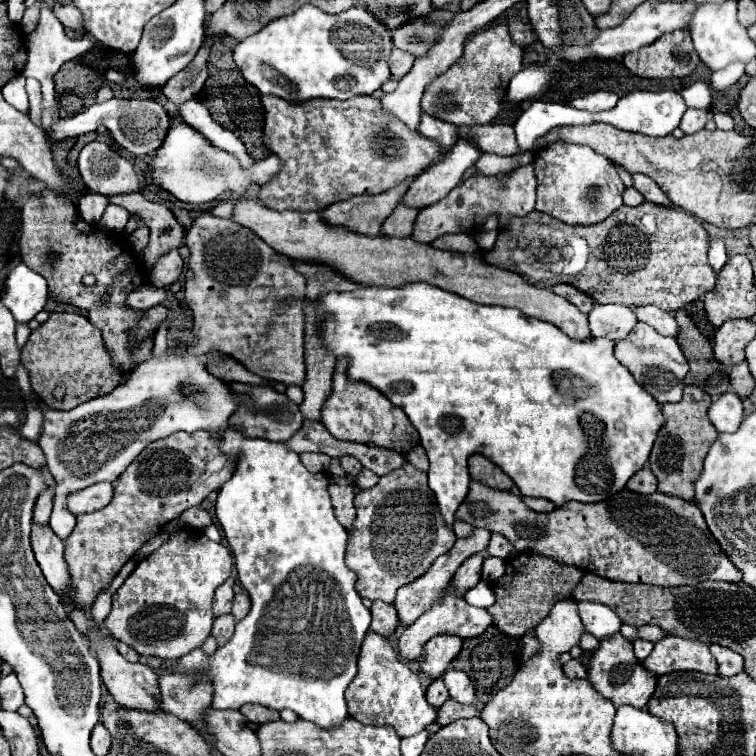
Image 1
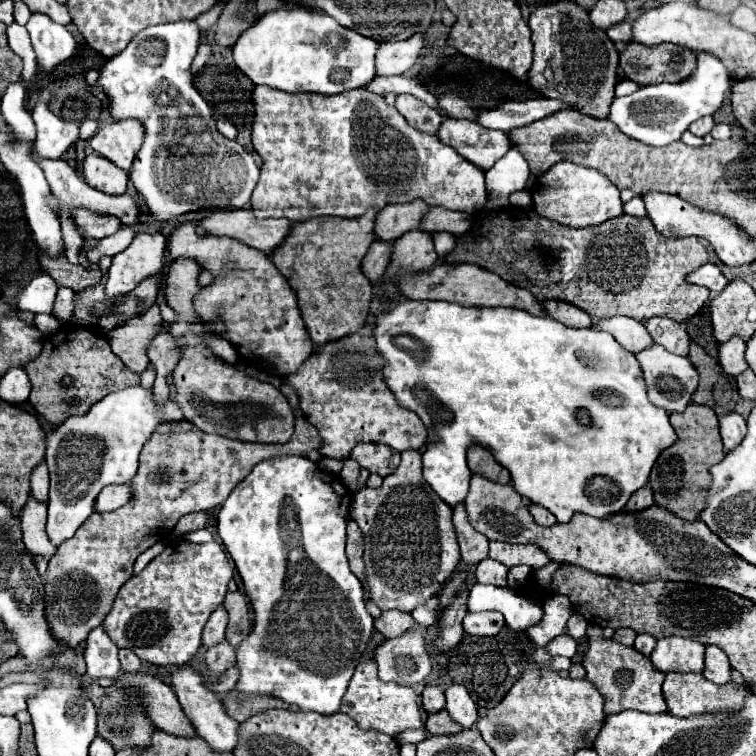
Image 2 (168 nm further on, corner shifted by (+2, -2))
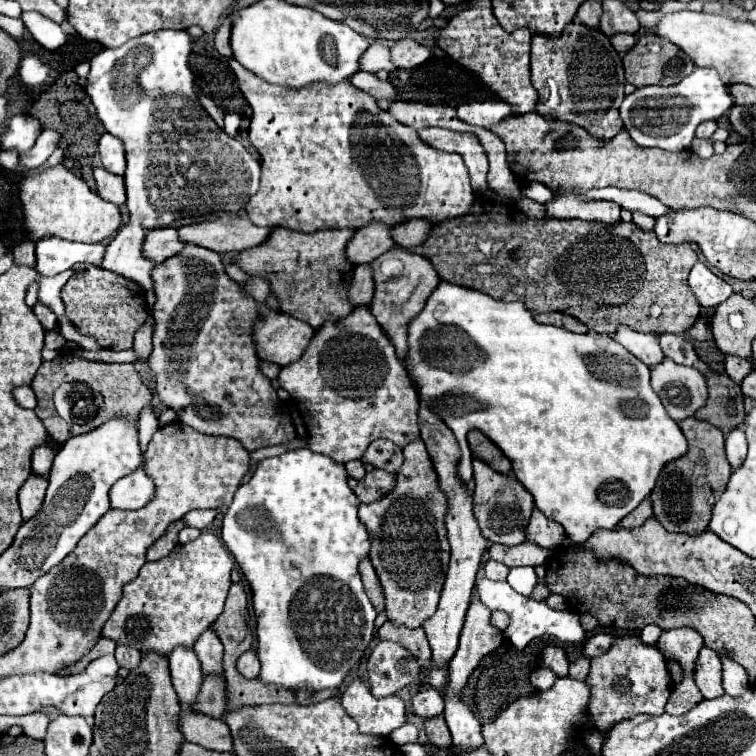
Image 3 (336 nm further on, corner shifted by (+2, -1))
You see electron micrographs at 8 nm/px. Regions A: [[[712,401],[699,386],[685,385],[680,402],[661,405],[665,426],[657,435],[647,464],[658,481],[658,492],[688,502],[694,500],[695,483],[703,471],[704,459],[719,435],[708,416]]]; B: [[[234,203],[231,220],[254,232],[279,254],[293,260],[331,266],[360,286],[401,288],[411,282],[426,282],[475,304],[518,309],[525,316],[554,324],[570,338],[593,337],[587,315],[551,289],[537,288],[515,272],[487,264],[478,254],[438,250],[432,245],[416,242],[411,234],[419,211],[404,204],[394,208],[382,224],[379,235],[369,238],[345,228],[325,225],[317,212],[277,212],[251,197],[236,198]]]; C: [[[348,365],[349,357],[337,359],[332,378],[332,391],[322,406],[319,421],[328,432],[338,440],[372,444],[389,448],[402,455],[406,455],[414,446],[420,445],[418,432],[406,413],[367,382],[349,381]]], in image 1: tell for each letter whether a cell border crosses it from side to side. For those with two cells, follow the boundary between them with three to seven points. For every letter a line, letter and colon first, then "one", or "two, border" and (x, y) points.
A: one
B: two, border (379, 235), (395, 236), (410, 236)
C: one

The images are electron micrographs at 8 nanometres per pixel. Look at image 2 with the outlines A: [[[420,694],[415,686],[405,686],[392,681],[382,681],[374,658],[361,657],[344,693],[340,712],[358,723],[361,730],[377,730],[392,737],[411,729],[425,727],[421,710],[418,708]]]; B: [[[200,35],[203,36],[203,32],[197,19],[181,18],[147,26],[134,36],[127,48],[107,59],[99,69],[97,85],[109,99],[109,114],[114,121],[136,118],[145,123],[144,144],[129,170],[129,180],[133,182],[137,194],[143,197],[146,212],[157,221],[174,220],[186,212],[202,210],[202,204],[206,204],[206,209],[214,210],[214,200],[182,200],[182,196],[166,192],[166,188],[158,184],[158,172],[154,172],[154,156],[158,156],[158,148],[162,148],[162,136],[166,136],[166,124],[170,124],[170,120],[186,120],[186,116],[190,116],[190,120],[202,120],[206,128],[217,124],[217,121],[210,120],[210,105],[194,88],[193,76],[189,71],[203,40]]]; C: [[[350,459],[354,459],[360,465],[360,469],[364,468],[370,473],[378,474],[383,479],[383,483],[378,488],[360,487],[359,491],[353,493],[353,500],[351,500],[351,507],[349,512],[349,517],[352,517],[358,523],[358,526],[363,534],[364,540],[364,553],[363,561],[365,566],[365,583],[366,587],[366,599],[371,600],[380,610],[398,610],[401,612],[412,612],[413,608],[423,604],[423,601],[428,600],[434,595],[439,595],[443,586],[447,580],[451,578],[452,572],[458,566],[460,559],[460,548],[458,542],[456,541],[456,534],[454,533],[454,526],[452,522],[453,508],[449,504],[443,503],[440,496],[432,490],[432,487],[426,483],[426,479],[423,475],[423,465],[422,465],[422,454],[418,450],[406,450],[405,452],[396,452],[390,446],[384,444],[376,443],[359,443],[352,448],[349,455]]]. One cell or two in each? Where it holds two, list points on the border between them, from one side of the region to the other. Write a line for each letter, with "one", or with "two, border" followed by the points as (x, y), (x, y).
A: one
B: one
C: two, border (401, 452), (397, 467), (383, 479)

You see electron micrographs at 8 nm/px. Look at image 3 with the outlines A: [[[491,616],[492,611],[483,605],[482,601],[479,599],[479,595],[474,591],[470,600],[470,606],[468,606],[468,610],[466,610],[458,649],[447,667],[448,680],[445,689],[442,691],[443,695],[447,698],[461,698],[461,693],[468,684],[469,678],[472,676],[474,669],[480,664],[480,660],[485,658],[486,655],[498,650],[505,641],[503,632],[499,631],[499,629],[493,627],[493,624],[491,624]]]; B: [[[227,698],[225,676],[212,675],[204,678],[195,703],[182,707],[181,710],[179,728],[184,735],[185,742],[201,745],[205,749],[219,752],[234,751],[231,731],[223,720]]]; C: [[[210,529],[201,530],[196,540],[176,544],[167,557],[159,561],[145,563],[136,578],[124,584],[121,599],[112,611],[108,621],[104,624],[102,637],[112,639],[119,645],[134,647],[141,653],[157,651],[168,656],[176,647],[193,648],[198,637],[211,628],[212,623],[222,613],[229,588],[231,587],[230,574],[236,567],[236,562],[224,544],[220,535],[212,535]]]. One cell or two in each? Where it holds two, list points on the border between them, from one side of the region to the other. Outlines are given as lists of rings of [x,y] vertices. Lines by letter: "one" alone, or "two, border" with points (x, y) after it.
A: one
B: two, border (185, 707), (202, 712), (208, 716), (222, 718)
C: one

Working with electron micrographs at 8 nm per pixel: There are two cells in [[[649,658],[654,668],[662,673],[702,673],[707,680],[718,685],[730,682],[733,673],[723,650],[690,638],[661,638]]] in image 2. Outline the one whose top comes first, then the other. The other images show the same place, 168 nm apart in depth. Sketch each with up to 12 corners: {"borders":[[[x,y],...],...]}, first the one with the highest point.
{"borders":[[[661,638],[649,658],[662,673],[702,673],[705,644]],[[705,645],[702,674],[718,685],[731,681],[733,668],[727,654]]]}

